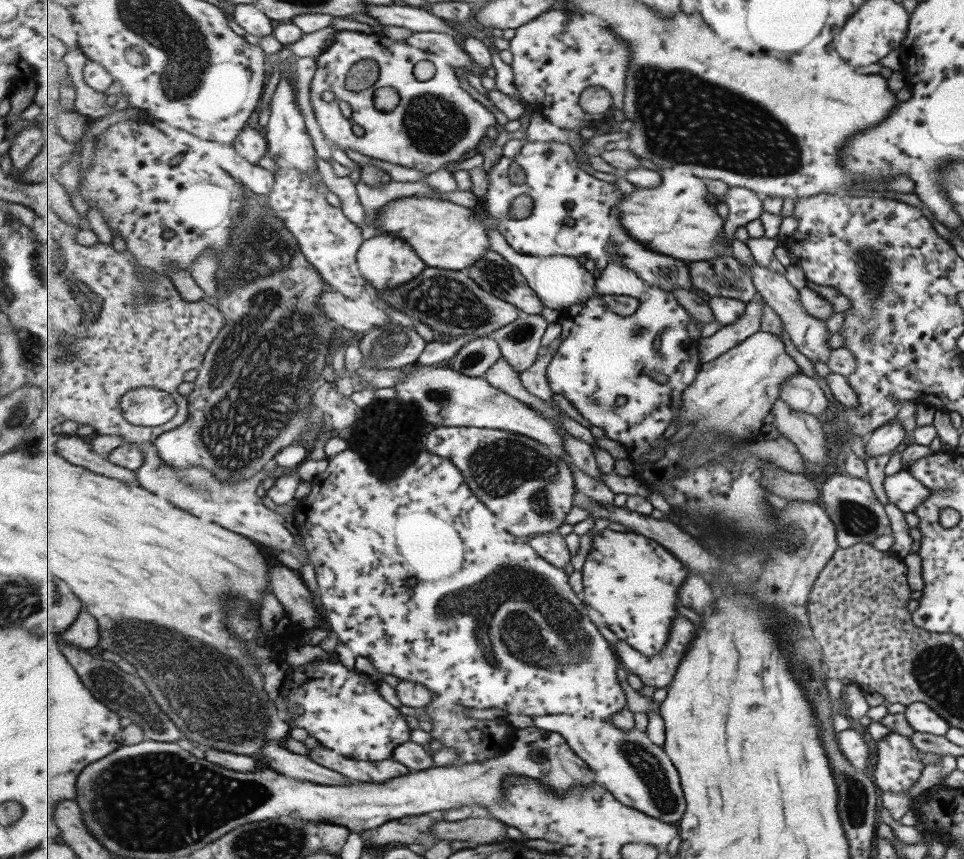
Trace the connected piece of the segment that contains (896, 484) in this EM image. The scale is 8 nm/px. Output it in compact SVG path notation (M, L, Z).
M907 469L885 476L883 485L889 502L893 502L904 513L914 512L932 493L932 490L916 480Z

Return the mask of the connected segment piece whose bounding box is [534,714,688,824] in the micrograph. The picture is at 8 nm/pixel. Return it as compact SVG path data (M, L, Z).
M566 714L535 717L534 725L549 732L561 733L570 747L598 773L598 783L624 804L670 824L684 818L688 802L678 768L668 752L652 742L648 732L642 732L640 728L618 728L617 724L598 718Z

